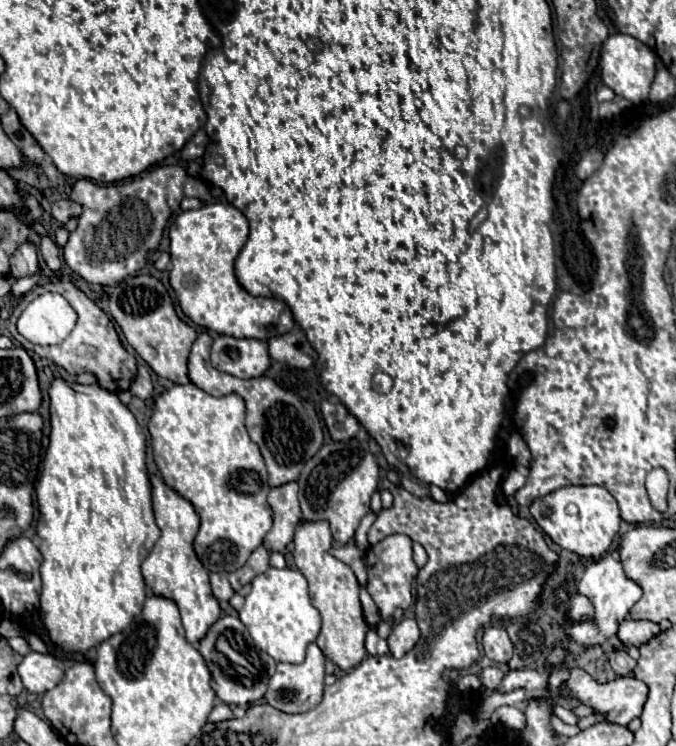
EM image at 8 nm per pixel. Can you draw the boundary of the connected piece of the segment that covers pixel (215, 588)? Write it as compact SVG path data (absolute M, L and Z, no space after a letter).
M210 573L210 585L214 597L220 601L228 601L234 595L234 589L230 587L226 573Z

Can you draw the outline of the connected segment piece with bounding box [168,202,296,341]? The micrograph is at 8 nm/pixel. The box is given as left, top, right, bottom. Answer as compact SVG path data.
M223 202L203 204L196 211L184 211L176 217L176 221L170 225L170 287L174 289L180 309L186 317L190 317L196 325L222 333L232 337L252 337L260 341L268 341L272 337L288 333L296 323L292 319L292 313L286 303L266 297L252 297L246 289L240 287L234 275L234 259L238 251L244 247L248 239L248 219L232 205Z

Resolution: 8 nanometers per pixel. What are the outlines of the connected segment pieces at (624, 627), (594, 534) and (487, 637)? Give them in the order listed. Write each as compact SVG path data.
M624 619L618 629L618 637L626 647L630 647L630 645L640 647L658 633L660 633L660 625L654 621L644 621L644 619L640 619L640 621Z
M598 485L564 487L550 495L544 495L530 505L530 515L556 545L574 551L582 557L596 557L596 559L610 551L622 521L616 499L604 487Z
M488 627L484 629L484 639L482 639L484 653L490 661L498 665L506 665L512 657L512 641L506 633L504 627Z

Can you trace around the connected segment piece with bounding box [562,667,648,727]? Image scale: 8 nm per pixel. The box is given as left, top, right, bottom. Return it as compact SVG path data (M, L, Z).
M578 667L570 669L570 677L562 683L562 687L570 697L576 697L580 703L592 707L596 715L604 715L608 723L618 723L622 727L626 727L632 719L640 717L644 701L648 697L648 687L642 681L638 681L636 677L616 677L614 681L600 683L590 673Z

